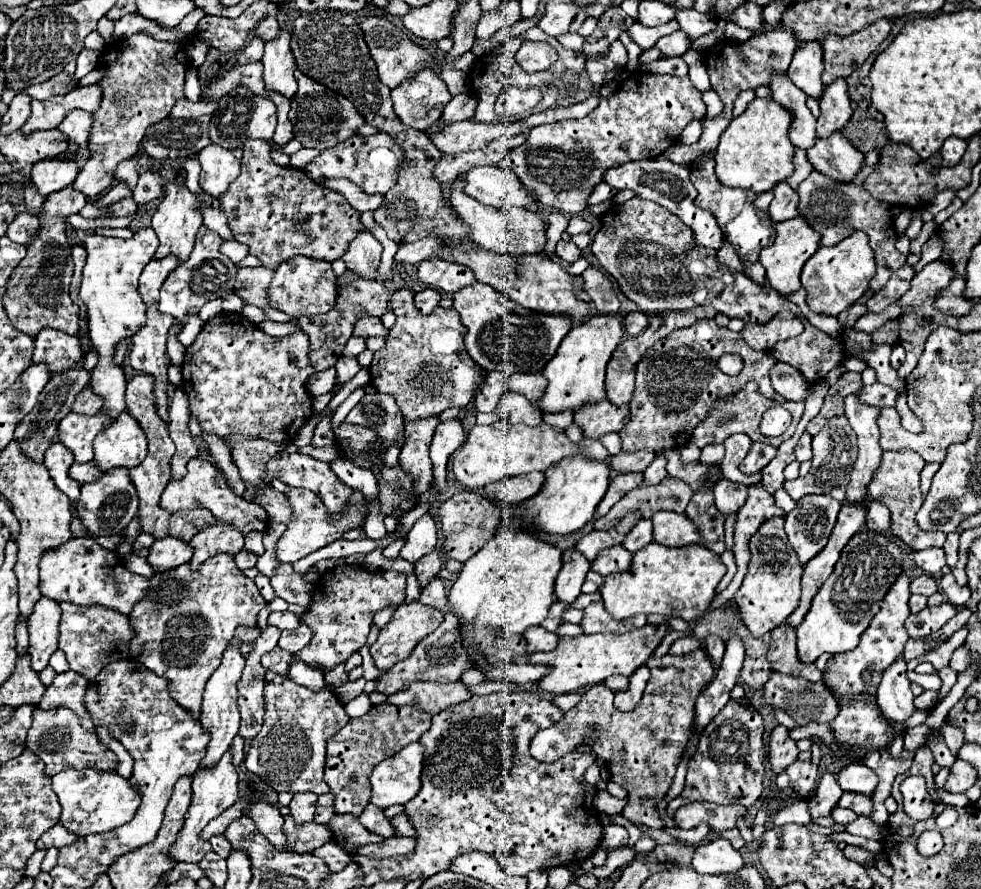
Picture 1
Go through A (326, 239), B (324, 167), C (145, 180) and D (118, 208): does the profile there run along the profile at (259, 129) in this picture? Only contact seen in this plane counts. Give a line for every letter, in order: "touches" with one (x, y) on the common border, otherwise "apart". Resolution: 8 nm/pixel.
A: touches (255, 138)
B: apart
C: apart
D: apart

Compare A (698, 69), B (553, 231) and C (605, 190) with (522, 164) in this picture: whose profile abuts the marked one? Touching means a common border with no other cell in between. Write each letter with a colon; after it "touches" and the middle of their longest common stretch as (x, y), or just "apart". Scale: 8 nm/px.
A: touches (693, 84)
B: touches (559, 212)
C: touches (592, 191)

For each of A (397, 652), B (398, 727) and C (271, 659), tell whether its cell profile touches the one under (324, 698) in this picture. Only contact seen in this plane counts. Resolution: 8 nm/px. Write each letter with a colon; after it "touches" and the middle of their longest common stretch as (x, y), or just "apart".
A: apart
B: touches (325, 755)
C: touches (276, 673)

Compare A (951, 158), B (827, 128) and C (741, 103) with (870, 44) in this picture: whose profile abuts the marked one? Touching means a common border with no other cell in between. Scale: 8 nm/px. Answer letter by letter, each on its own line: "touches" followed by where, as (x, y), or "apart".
A: apart
B: touches (835, 80)
C: apart

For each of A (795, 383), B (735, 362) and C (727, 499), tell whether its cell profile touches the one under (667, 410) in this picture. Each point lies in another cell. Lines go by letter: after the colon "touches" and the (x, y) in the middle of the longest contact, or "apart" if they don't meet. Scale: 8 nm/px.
A: touches (772, 385)
B: touches (724, 372)
C: apart

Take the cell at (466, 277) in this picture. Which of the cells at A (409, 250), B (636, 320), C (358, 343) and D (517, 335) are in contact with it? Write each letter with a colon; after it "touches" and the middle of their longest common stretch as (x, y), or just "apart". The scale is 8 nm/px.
A: touches (426, 259)
B: apart
C: apart
D: touches (463, 288)

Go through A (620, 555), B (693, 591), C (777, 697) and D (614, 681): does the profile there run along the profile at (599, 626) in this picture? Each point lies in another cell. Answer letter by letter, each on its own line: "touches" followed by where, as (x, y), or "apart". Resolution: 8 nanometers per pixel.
A: apart
B: touches (618, 619)
C: apart
D: apart

